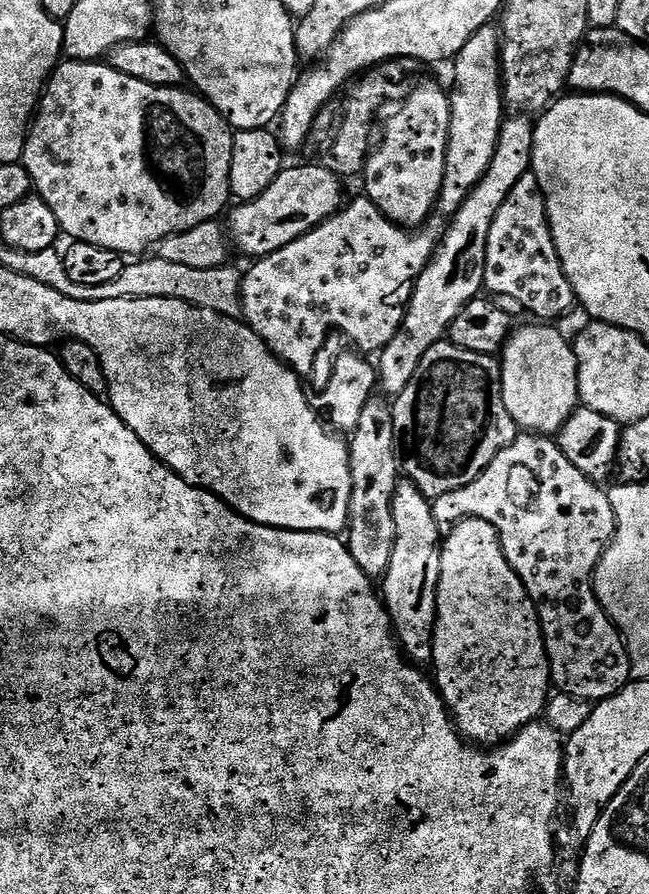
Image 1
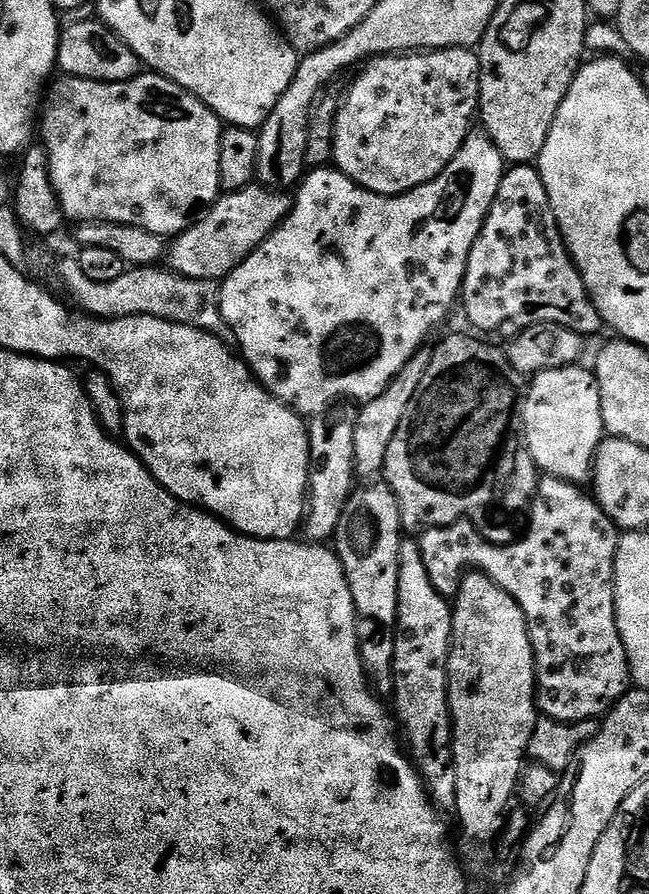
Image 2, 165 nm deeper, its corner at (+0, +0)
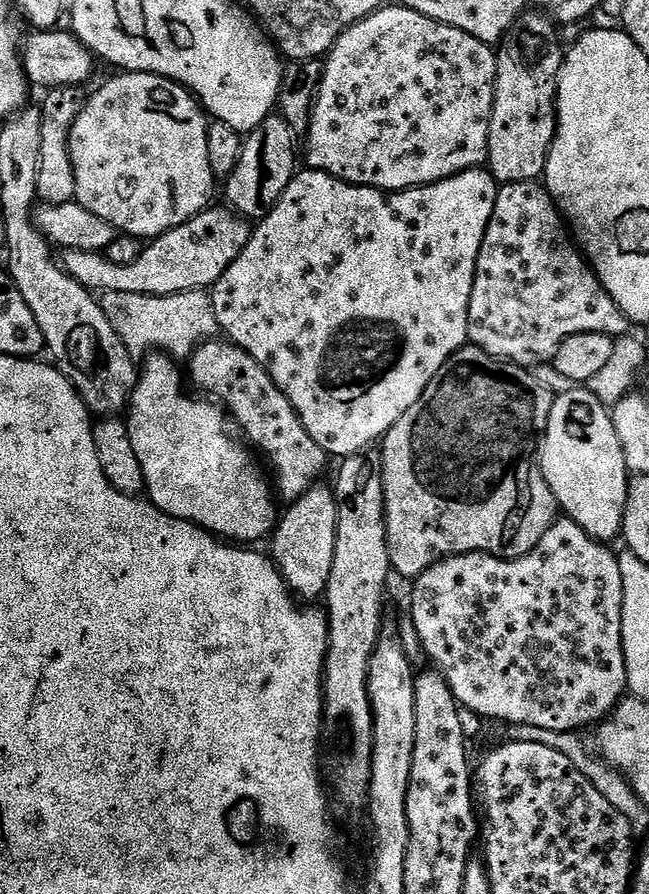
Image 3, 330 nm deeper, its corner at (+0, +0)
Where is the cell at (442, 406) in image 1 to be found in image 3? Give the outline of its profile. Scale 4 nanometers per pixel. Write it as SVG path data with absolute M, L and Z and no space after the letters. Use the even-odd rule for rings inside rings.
M475 346L459 348L444 363L442 370L438 370L438 374L434 374L434 382L430 382L430 386L426 386L422 398L418 398L418 402L414 402L414 406L410 406L410 410L406 410L406 414L402 414L402 418L398 418L398 422L394 422L391 430L382 437L384 449L378 452L380 473L382 474L382 490L384 491L384 517L386 518L388 553L392 563L392 572L395 575L415 578L430 566L443 560L445 556L463 556L466 552L485 552L491 556L498 556L501 560L517 560L526 554L530 554L530 550L534 550L534 546L538 546L538 542L542 540L542 534L546 534L546 530L558 518L558 505L551 494L520 496L520 484L516 481L516 467L523 460L528 460L531 456L533 459L537 455L540 437L544 435L548 425L548 415L550 414L552 401L553 397L546 390L542 390L531 378L527 367L516 362L499 360L498 357L486 354L481 348Z

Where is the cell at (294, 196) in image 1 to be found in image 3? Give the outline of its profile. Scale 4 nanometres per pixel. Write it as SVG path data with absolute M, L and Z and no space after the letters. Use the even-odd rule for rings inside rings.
M209 206L194 218L190 218L182 226L172 228L155 237L151 242L145 243L142 254L130 262L130 266L114 266L104 257L103 252L79 252L78 250L63 250L59 253L60 267L67 270L70 278L74 278L93 294L104 292L117 292L120 296L169 296L175 292L198 292L211 289L226 274L226 270L246 250L248 239L252 237L254 228L243 216L232 211L227 206Z

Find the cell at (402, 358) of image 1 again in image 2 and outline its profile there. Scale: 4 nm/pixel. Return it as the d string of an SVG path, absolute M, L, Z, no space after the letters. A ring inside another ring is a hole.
M421 350L406 362L406 366L399 375L392 380L378 398L367 401L364 408L356 416L356 424L351 425L354 434L354 462L356 463L357 477L376 478L383 473L386 462L386 450L390 450L390 442L394 438L394 433L398 431L398 422L402 422L402 414L406 414L406 406L414 402L414 394L418 394L418 386L430 366L431 351Z

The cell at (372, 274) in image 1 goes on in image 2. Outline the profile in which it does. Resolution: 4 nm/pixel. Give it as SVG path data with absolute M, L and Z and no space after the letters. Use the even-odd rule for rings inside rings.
M483 130L468 133L462 150L454 154L454 162L450 162L450 166L446 166L446 170L442 170L438 178L401 196L374 194L358 186L358 182L354 182L346 174L337 172L332 166L311 169L295 189L288 217L264 239L262 246L255 248L230 275L224 277L218 288L222 318L226 318L230 330L234 330L235 347L244 363L251 368L253 376L268 389L269 394L278 397L287 408L291 408L301 418L318 415L327 406L328 400L367 402L378 398L378 394L382 394L382 390L386 390L404 369L406 362L410 362L410 358L414 358L414 354L427 345L424 343L427 342L428 335L451 314L452 307L455 304L457 307L462 296L470 250L486 222L505 171L506 162L498 146L494 146L488 133Z

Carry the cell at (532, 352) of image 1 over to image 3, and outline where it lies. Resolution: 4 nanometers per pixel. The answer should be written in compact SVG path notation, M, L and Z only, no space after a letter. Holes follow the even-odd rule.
M573 386L553 399L548 425L540 437L539 460L540 472L548 483L547 491L567 519L578 522L586 534L601 542L612 542L615 536L617 539L621 535L630 473L622 454L622 442L618 442L618 434L614 430L611 411L587 387Z

